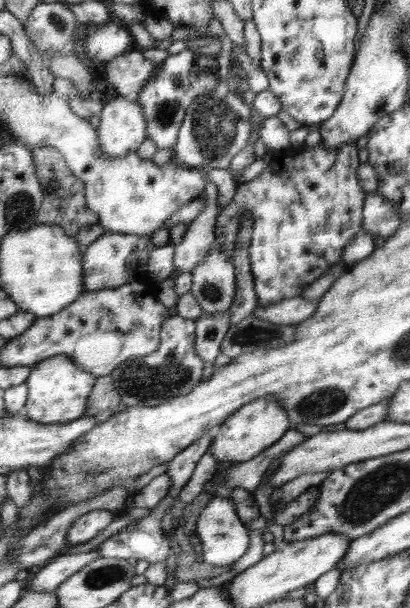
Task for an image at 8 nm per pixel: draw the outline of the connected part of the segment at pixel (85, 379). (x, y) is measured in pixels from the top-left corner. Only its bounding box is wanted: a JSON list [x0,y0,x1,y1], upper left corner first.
[24,356,97,424]

